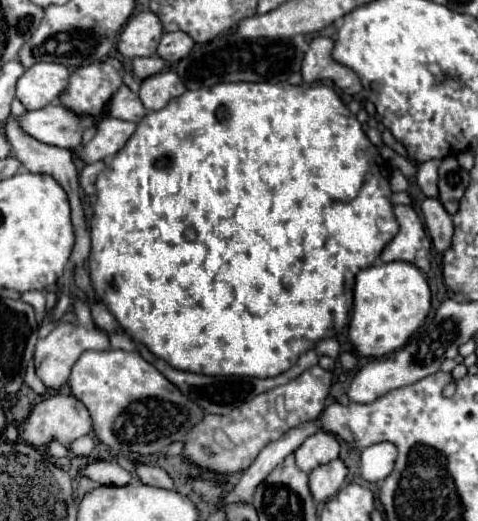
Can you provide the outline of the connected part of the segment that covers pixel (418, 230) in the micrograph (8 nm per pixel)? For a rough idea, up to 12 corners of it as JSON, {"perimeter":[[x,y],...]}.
{"perimeter":[[394,207],[398,235],[384,263],[414,263],[430,271],[430,239],[416,211]]}

